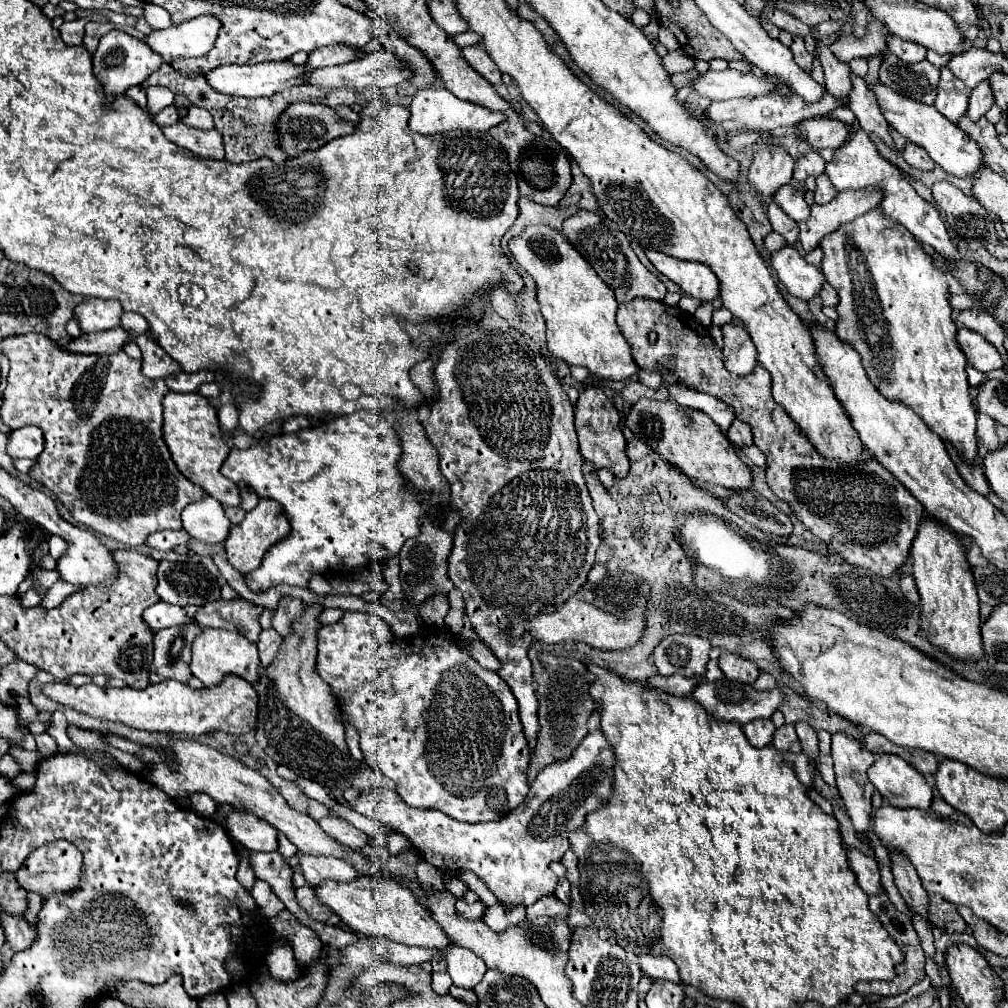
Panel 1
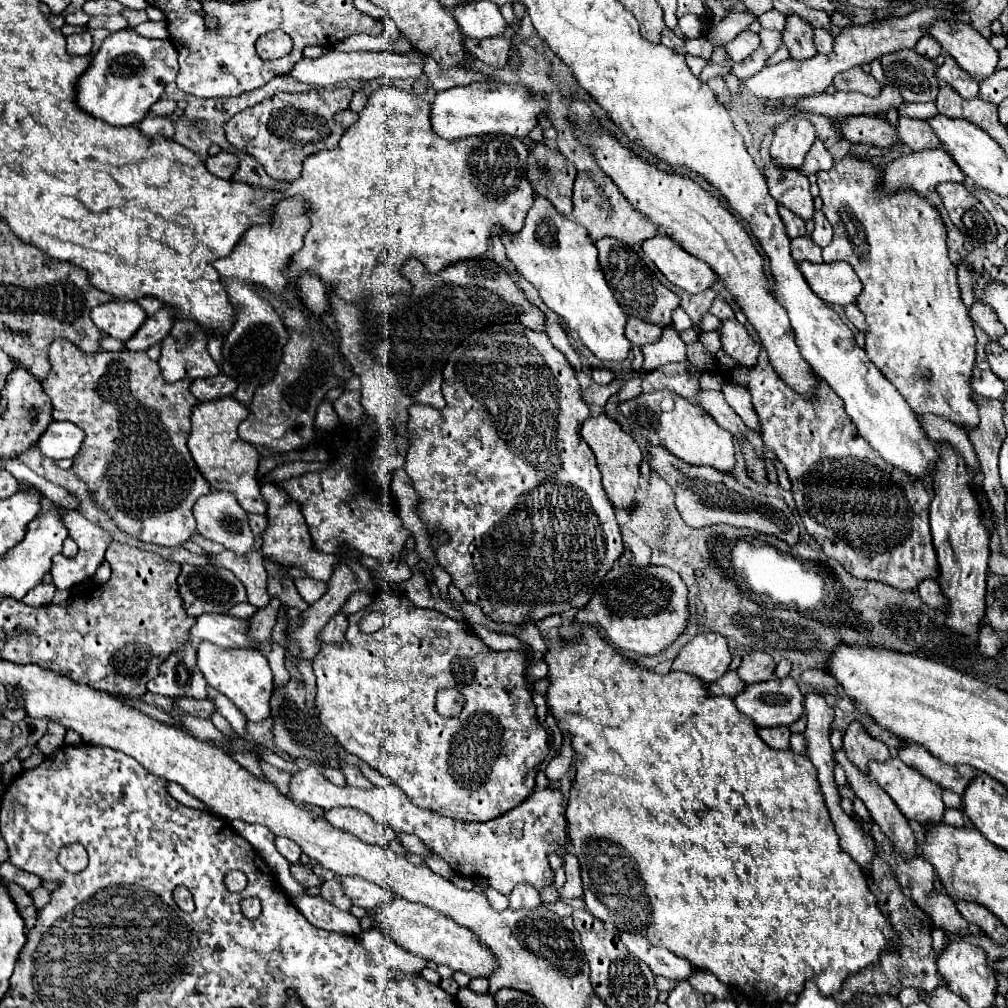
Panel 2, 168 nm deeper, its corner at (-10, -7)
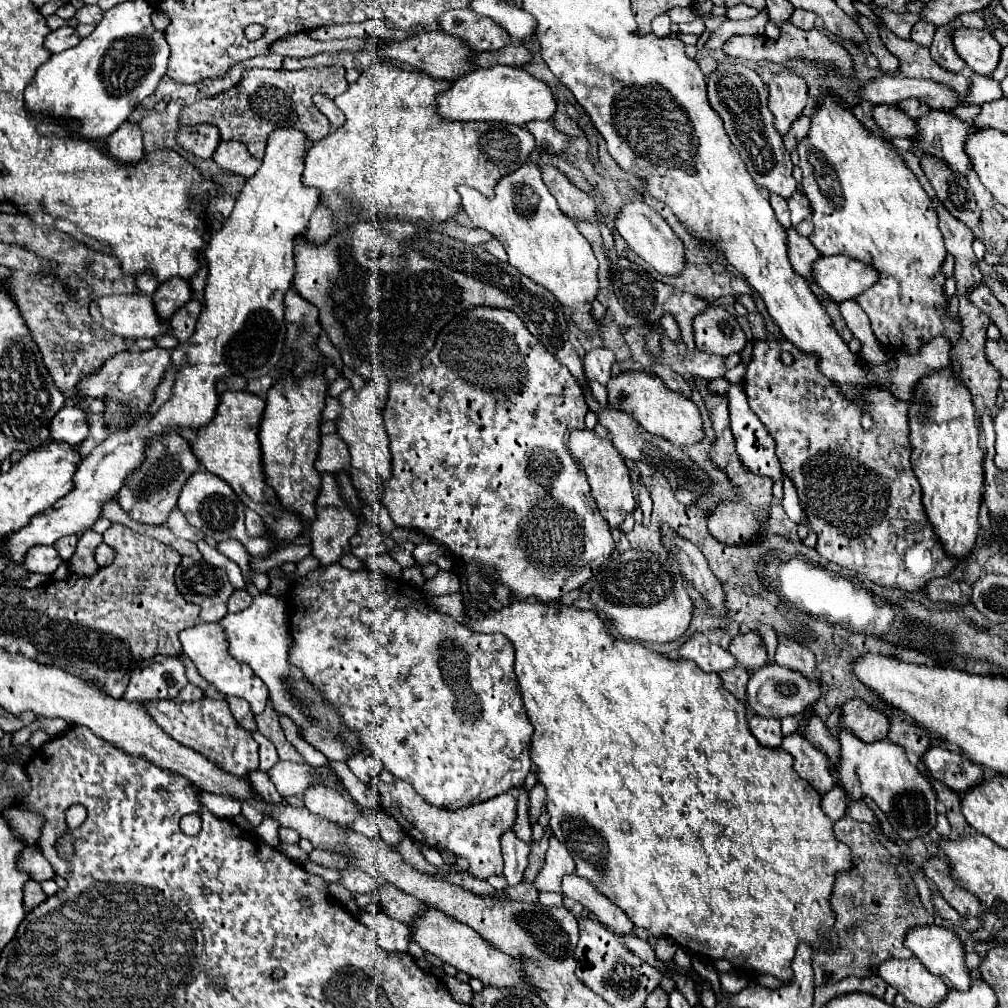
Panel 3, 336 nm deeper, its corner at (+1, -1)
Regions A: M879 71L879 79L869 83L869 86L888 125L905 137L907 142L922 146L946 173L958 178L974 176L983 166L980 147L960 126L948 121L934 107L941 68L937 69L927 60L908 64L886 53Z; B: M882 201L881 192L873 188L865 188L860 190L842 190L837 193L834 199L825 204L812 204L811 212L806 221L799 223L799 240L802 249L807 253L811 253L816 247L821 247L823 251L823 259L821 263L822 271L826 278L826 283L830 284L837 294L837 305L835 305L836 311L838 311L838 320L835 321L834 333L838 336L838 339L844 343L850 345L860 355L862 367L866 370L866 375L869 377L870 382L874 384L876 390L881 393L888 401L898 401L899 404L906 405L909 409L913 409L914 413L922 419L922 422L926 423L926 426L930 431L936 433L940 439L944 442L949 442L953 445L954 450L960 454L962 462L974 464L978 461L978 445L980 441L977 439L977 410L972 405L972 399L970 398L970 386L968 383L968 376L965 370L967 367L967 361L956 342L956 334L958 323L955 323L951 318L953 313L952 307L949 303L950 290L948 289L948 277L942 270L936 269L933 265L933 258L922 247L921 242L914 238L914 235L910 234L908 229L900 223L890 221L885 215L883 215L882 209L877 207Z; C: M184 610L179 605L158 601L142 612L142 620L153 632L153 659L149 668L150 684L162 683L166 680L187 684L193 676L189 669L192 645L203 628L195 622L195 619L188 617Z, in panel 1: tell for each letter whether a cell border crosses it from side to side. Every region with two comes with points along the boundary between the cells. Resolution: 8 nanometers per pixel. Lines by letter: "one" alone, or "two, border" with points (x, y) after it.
A: two, border (879, 80), (904, 96), (933, 105)
B: two, border (876, 206), (860, 216), (843, 222), (827, 234), (820, 241), (819, 245)
C: two, border (194, 622), (189, 621), (170, 625), (153, 633)

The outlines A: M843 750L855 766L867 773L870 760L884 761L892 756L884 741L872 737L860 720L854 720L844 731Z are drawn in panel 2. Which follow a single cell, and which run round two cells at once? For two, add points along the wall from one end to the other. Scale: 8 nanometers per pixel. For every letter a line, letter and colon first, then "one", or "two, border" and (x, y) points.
A: one

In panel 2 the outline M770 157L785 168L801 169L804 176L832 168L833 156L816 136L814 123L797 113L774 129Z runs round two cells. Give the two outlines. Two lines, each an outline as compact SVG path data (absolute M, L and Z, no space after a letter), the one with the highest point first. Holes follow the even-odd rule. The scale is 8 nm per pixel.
M797 113L774 129L770 157L785 168L801 169L804 157L814 141L814 123L808 116Z
M817 137L810 150L808 150L806 157L804 157L801 171L804 176L808 177L810 174L827 171L829 168L832 168L833 162L835 162L835 159L828 153L824 141Z

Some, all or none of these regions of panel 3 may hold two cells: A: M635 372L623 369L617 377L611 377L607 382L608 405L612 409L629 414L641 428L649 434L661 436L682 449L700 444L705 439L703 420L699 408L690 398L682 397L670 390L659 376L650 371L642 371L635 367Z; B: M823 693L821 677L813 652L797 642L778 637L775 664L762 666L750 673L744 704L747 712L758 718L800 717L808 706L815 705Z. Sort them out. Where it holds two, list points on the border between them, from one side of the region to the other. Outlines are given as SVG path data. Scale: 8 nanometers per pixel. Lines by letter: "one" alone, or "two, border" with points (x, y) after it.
A: one
B: two, border (775, 663), (797, 671), (805, 677), (820, 683)

